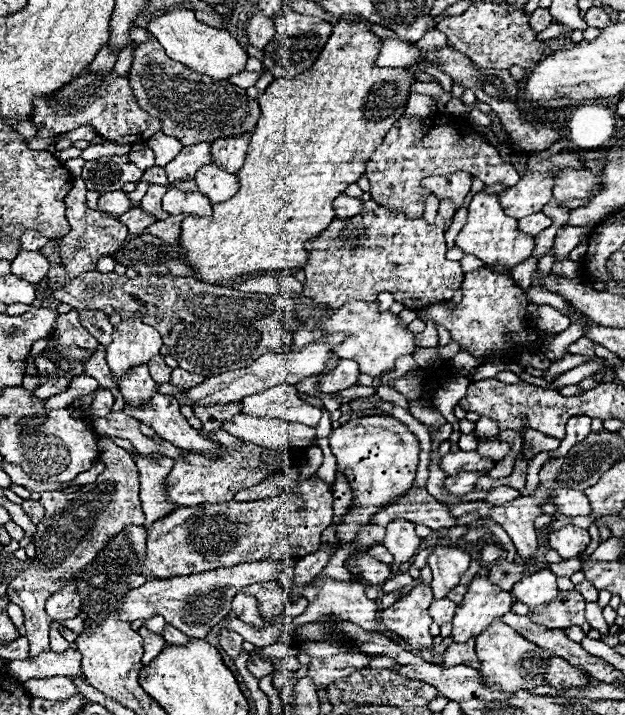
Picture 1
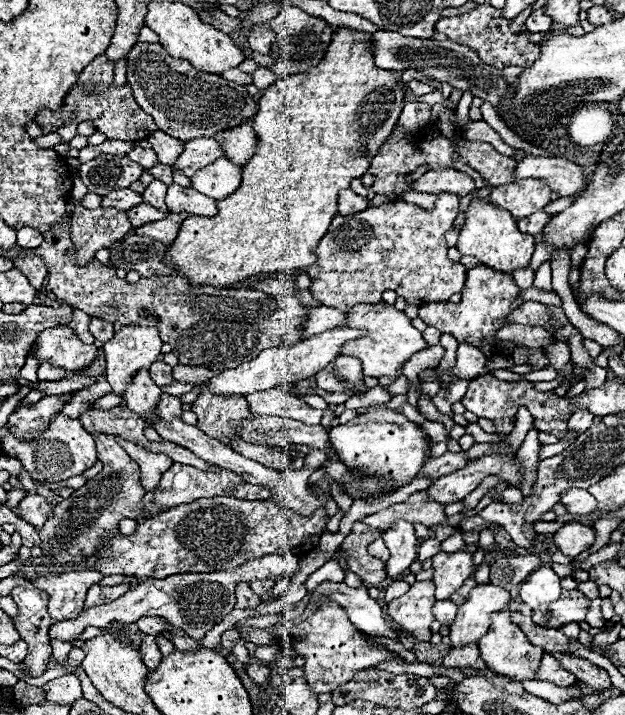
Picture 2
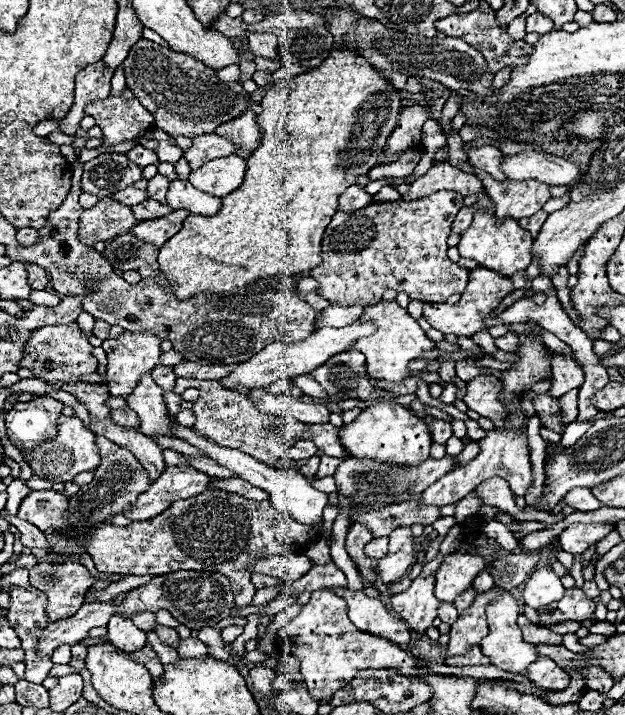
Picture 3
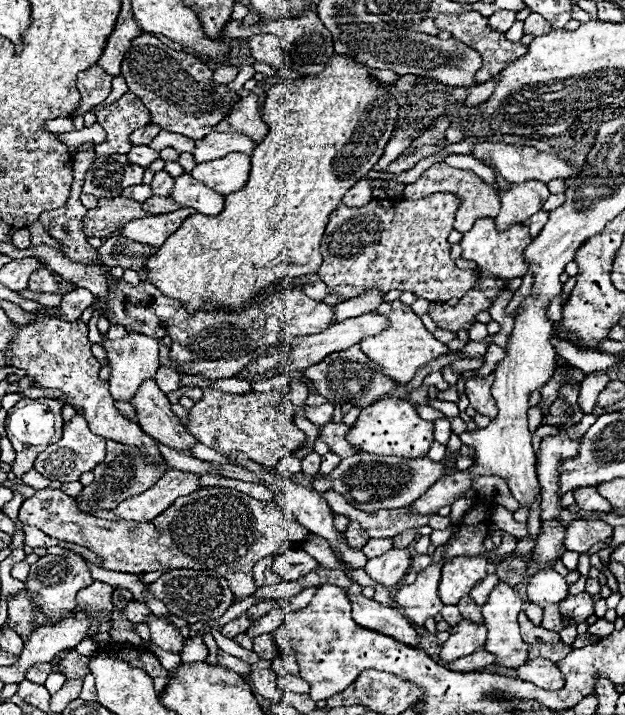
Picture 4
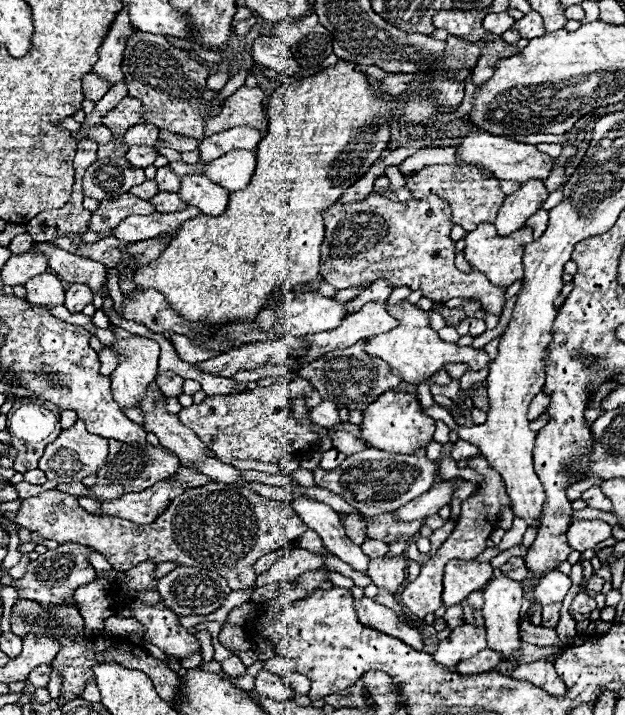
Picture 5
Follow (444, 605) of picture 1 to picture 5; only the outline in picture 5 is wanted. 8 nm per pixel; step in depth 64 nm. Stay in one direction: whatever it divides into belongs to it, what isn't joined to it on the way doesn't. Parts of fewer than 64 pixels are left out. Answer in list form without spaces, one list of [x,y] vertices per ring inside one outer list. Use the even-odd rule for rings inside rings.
[[[460,606],[446,608],[446,612],[444,612],[444,620],[448,622],[450,628],[456,628],[460,622],[464,622],[464,618],[462,618],[462,608],[460,608]]]

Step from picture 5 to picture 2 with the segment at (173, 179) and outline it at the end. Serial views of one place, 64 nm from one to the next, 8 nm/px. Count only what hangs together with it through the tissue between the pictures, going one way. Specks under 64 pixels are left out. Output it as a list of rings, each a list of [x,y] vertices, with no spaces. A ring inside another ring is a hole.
[[[152,180],[152,184],[144,192],[144,204],[150,204],[150,206],[160,208],[160,210],[168,210],[166,204],[164,204],[164,192],[166,192],[166,188],[168,186],[164,182]]]

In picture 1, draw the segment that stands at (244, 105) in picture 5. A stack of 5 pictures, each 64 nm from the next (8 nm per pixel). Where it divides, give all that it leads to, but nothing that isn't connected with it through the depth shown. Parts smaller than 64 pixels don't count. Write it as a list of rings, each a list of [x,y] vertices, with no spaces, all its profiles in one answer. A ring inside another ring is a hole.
[[[250,134],[216,140],[212,144],[212,148],[210,148],[212,164],[224,168],[226,172],[236,174],[242,168],[242,164],[244,164],[244,158],[246,158],[246,152],[248,152],[248,144],[250,144]]]

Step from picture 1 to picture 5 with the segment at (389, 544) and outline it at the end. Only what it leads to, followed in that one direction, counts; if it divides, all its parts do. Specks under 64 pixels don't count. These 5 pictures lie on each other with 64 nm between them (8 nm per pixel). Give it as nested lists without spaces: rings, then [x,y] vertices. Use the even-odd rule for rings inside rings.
[[[382,556],[382,558],[374,558],[368,564],[368,576],[372,578],[372,582],[378,588],[386,588],[388,592],[396,594],[406,578],[406,568],[408,568],[408,560],[404,556]]]

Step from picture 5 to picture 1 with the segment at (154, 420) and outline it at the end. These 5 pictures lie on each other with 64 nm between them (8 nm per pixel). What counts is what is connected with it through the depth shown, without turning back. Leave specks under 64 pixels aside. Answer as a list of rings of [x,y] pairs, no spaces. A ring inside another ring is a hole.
[[[140,364],[136,368],[130,368],[118,384],[120,394],[124,400],[128,400],[132,406],[138,406],[140,402],[152,398],[156,394],[156,382],[148,374],[148,366]]]

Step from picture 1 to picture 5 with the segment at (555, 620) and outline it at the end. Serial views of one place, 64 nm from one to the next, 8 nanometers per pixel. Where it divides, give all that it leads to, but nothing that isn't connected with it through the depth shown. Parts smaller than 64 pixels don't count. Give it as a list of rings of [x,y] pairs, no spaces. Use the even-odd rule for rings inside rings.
[[[580,592],[580,594],[572,600],[568,612],[570,612],[570,616],[572,616],[576,622],[580,622],[580,620],[586,620],[594,608],[596,608],[596,600],[590,598],[586,592]]]

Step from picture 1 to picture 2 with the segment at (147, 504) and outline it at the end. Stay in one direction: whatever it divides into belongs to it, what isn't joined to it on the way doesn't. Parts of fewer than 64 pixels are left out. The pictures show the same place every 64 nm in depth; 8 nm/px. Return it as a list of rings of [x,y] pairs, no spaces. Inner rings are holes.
[[[116,438],[116,440],[130,454],[130,458],[140,466],[140,482],[142,482],[144,490],[152,492],[160,484],[160,476],[174,464],[172,458],[166,454],[148,452],[142,446],[136,446],[136,444],[122,440],[122,438]]]

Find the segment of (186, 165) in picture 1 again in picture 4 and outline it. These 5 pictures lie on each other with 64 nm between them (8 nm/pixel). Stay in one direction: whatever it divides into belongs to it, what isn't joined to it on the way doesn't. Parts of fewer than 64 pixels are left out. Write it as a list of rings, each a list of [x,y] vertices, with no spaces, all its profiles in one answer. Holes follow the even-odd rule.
[[[210,132],[208,136],[196,140],[192,158],[196,164],[202,164],[204,160],[216,160],[216,156],[228,156],[228,152],[250,154],[250,150],[254,150],[254,146],[256,144],[244,134]]]

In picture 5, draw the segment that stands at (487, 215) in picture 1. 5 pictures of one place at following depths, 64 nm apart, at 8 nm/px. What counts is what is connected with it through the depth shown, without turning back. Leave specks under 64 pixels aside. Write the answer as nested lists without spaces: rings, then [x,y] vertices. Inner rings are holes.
[[[478,224],[476,230],[468,232],[464,236],[464,258],[478,270],[482,272],[492,284],[496,284],[498,288],[508,288],[512,282],[522,280],[524,278],[524,266],[522,266],[522,252],[524,246],[530,244],[532,238],[532,230],[530,228],[520,228],[508,236],[498,236],[496,228],[492,224]]]

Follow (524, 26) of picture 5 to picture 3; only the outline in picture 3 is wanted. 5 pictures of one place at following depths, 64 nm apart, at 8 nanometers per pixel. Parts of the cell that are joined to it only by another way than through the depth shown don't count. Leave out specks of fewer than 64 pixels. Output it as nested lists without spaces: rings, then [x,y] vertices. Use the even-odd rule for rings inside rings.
[[[540,12],[532,14],[526,18],[526,32],[534,32],[534,34],[544,34],[544,32],[550,32],[554,28],[554,22],[546,16],[542,16]]]

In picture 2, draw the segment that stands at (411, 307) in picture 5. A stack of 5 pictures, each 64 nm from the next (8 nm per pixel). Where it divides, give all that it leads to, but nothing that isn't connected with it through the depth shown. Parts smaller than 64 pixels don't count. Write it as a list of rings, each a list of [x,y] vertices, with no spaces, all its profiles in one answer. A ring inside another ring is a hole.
[[[384,302],[378,304],[356,304],[354,308],[346,310],[346,318],[342,322],[344,328],[358,328],[366,334],[346,342],[340,348],[340,356],[354,356],[362,360],[362,372],[366,376],[394,376],[400,364],[404,364],[414,352],[424,350],[426,342],[422,340],[420,332],[412,326],[412,322],[404,316],[404,312],[396,310],[394,306],[386,306]]]

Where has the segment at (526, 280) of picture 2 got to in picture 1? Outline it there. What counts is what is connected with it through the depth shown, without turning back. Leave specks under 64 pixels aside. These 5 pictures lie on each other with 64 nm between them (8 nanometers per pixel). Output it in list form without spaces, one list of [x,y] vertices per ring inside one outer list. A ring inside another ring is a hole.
[[[534,256],[526,258],[524,262],[520,262],[518,266],[512,268],[512,278],[516,280],[516,284],[518,284],[522,290],[530,288],[530,276],[532,276],[532,270],[536,270],[536,268],[538,268],[538,260],[536,260]]]

